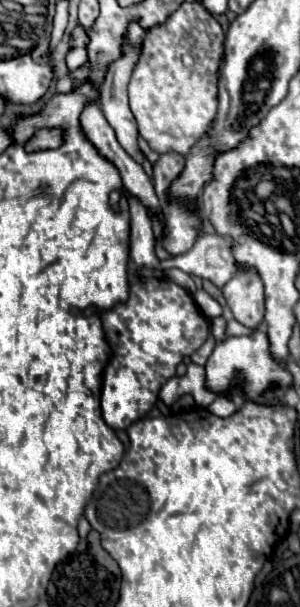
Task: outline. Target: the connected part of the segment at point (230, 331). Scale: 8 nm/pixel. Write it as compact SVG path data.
M224 309L224 316L227 320L227 327L226 327L227 336L231 335L239 336L239 329L241 330L241 332L243 331L247 335L251 335L254 332L254 330L248 329L242 324L240 324L238 321L236 321L232 313L228 309Z

